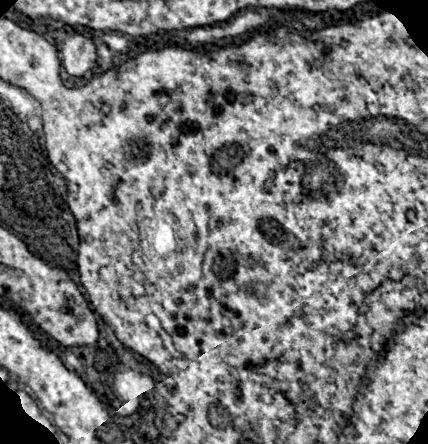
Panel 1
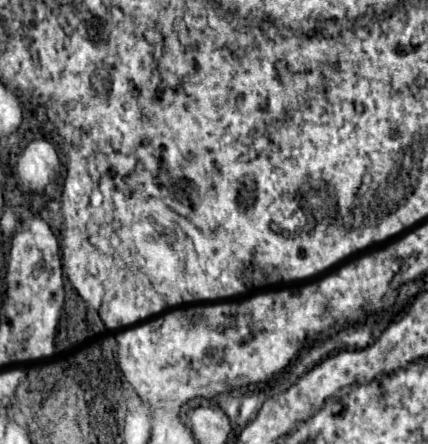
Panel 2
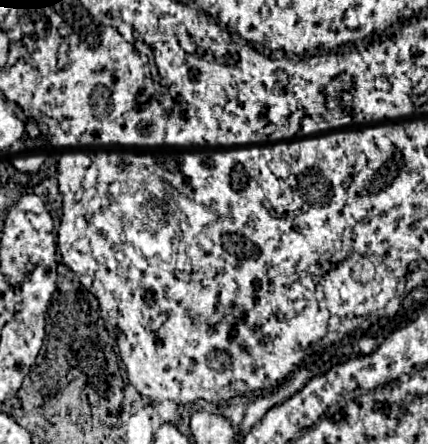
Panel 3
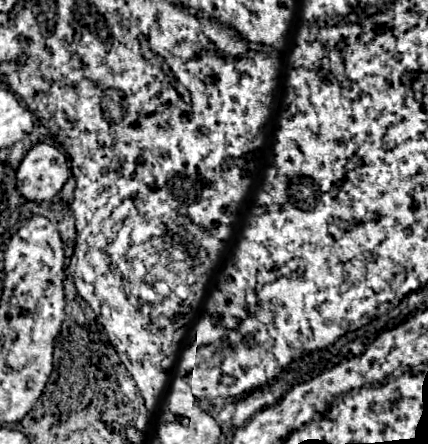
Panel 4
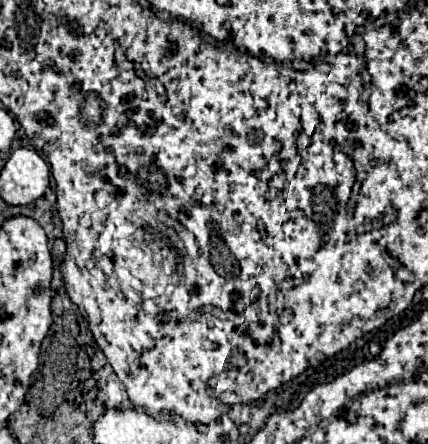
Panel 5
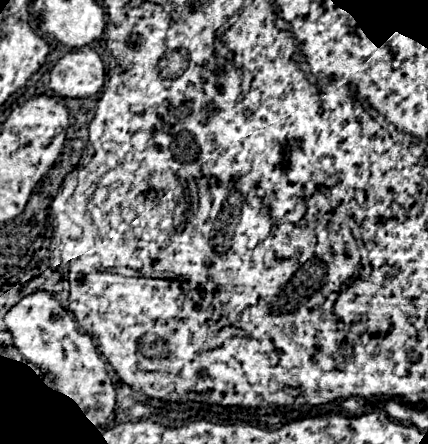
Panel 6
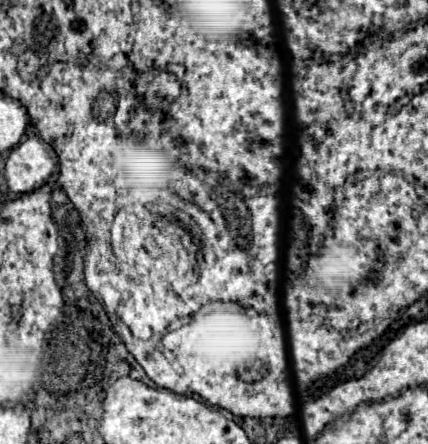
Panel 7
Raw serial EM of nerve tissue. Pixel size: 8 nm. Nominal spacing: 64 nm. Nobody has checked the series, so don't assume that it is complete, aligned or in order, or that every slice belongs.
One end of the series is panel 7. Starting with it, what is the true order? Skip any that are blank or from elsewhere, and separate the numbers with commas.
7, 6, 5, 4, 3, 2, 1

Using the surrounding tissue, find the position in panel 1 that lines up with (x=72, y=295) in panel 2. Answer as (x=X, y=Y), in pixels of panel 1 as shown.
(x=71, y=268)

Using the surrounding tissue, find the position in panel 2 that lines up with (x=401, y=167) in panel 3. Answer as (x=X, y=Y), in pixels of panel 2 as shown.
(x=407, y=189)

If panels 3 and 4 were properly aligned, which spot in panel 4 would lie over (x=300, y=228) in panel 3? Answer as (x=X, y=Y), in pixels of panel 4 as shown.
(x=282, y=222)

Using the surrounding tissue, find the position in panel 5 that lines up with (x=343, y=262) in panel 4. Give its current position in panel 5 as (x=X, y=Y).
(x=359, y=261)

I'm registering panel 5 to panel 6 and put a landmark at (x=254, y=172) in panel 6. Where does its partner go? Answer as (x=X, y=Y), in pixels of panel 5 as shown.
(x=210, y=183)

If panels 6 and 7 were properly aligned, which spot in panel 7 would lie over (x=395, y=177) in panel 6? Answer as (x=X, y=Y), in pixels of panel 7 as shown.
(x=307, y=98)

